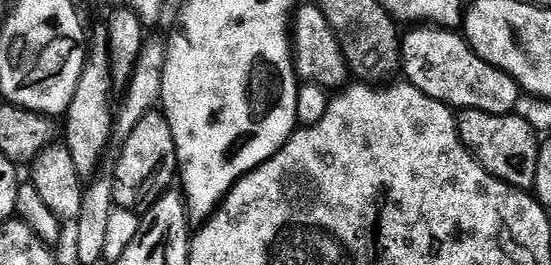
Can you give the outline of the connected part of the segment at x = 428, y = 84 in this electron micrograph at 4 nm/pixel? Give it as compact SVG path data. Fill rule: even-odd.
M422 27L419 33L410 33L406 38L401 38L400 49L402 45L402 69L406 72L405 80L409 84L415 85L424 95L428 95L432 99L444 102L445 105L450 106L455 111L461 111L463 109L475 109L476 111L488 111L489 113L509 113L515 108L514 104L518 101L518 95L520 95L520 88L517 82L513 80L508 74L502 73L501 70L489 65L480 55L473 52L469 43L461 32L451 31L449 29L443 29L441 27Z

